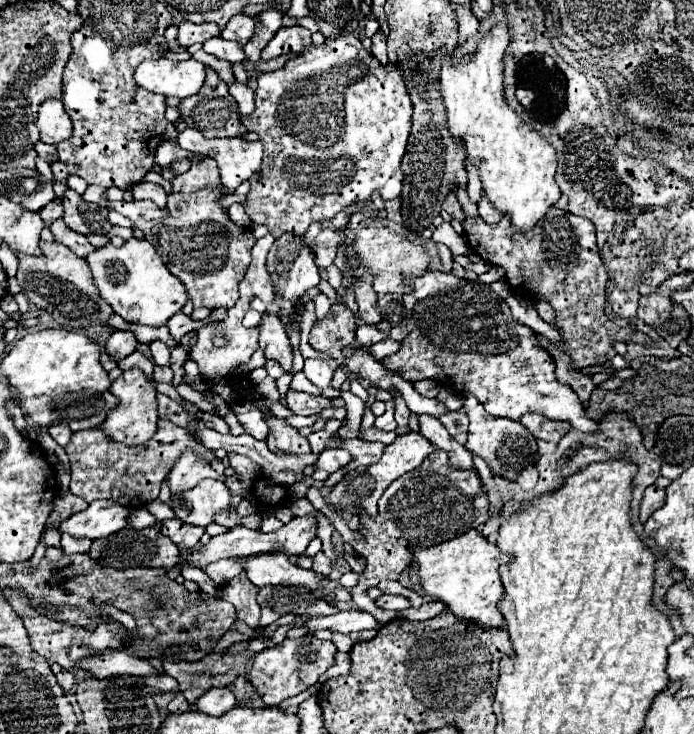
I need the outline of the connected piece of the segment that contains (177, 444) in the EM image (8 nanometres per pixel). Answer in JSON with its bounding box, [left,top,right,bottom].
[66,420,202,510]

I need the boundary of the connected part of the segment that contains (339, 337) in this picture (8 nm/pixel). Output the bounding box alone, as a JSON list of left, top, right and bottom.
[308,298,362,366]

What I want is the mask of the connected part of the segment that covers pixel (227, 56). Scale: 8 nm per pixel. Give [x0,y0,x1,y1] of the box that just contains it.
[204,36,246,62]

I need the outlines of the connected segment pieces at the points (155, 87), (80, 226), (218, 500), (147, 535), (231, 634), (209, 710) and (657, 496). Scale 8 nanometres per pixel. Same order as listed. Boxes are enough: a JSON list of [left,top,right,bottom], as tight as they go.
[[134,58,206,98],[62,190,112,236],[170,478,230,526],[88,526,180,570],[213,628,252,652],[196,688,236,716],[640,486,666,522]]

